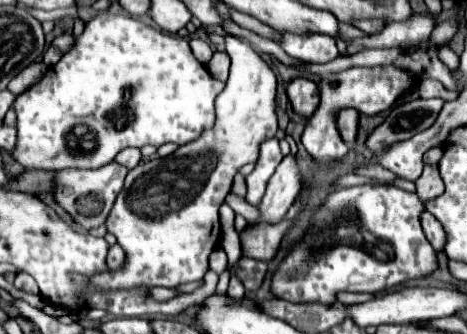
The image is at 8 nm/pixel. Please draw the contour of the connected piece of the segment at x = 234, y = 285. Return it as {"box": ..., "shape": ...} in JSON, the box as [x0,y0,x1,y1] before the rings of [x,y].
{"box":[227,275,245,299],"shape":[[[231,275],[227,293],[229,293],[229,297],[233,297],[233,299],[241,299],[241,297],[245,295],[245,287],[243,287],[243,283],[241,283],[241,279],[239,279],[237,275]]]}

